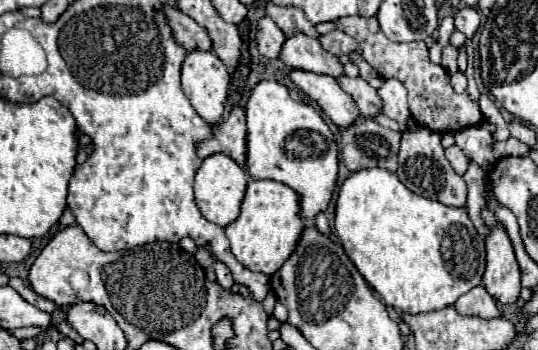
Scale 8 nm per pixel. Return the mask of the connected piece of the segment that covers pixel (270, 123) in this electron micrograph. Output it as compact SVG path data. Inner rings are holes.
M262 80L246 104L246 126L246 172L254 180L276 180L296 190L302 196L302 218L312 220L318 212L326 212L338 180L338 146L320 112L292 100L284 84Z

